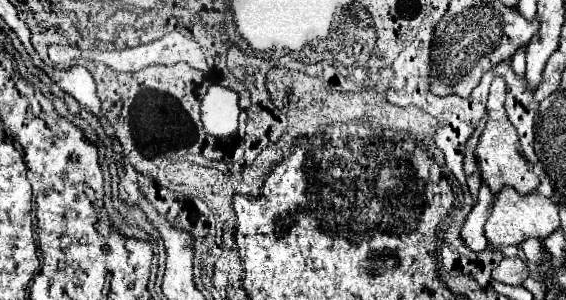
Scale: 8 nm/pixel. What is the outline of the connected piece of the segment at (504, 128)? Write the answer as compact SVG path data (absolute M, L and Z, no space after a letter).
M496 77L494 83L490 85L490 97L488 97L488 105L486 105L488 121L486 121L486 127L482 129L474 155L476 155L478 169L480 169L480 179L482 179L482 183L486 183L490 187L492 193L496 193L496 189L502 189L504 185L512 185L520 195L528 195L538 187L538 177L534 173L534 165L530 161L526 161L522 155L518 133L512 127L512 123L508 121L506 111L504 111L504 97L506 97L506 83L504 83L504 79Z

